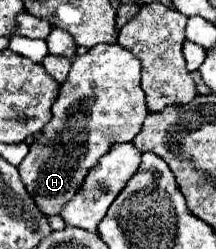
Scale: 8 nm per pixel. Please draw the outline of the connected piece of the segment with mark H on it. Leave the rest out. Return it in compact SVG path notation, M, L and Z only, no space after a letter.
M97 44L83 56L73 58L71 72L53 104L53 118L19 166L25 190L45 216L61 212L63 204L75 194L97 160L109 152L111 144L131 142L141 132L149 112L139 80L139 60L119 44Z

